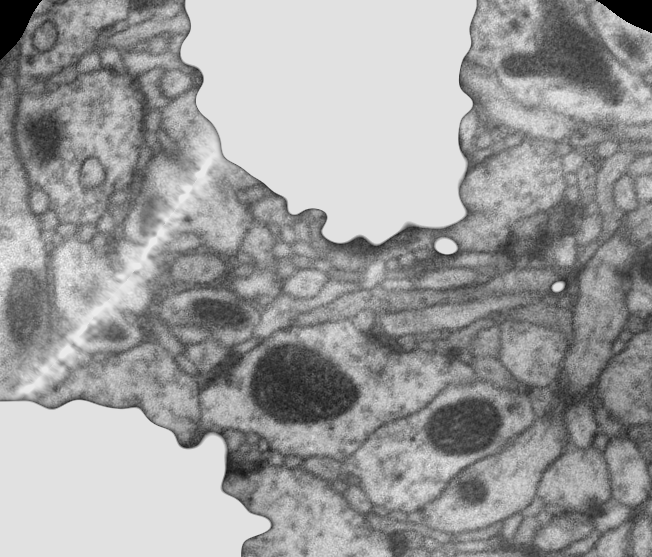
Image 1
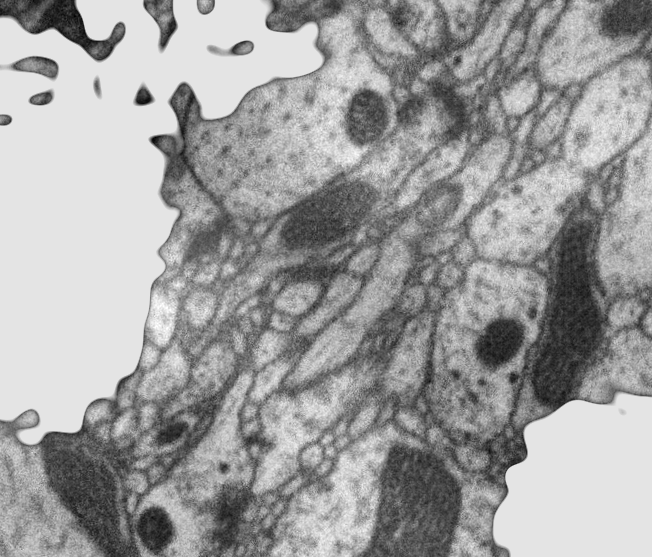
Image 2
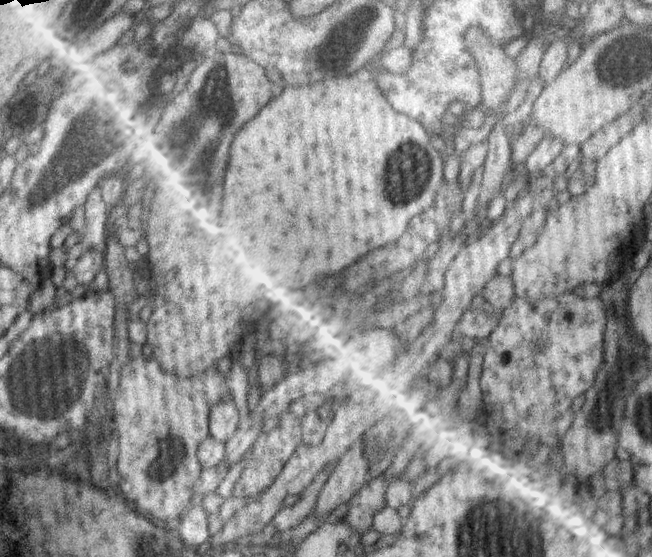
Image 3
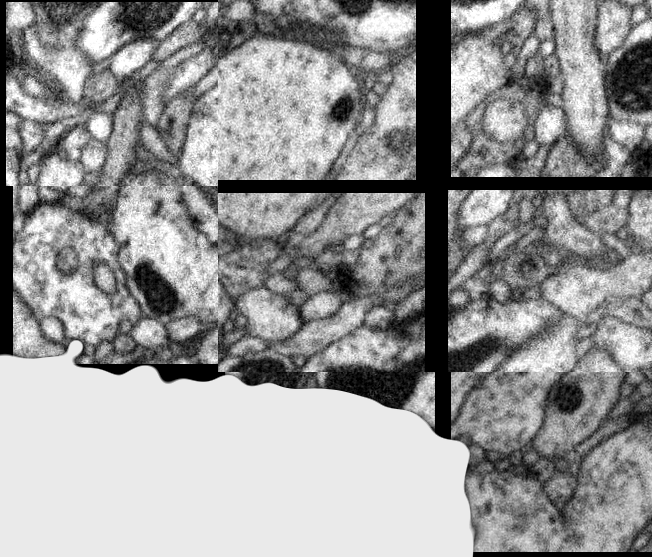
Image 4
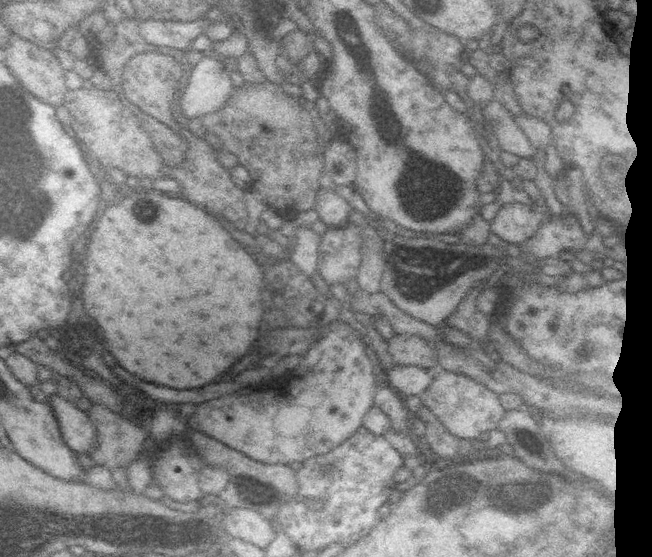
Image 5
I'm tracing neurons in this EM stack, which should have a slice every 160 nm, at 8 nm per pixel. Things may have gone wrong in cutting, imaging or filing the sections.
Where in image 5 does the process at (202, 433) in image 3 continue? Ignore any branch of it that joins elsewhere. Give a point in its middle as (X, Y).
(468, 408)

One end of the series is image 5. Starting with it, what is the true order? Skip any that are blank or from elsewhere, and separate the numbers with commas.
5, 4, 1, 2, 3

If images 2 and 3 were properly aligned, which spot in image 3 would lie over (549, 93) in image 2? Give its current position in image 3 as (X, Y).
(583, 133)

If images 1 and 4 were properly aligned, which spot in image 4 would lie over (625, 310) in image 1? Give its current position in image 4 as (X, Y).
(616, 155)

